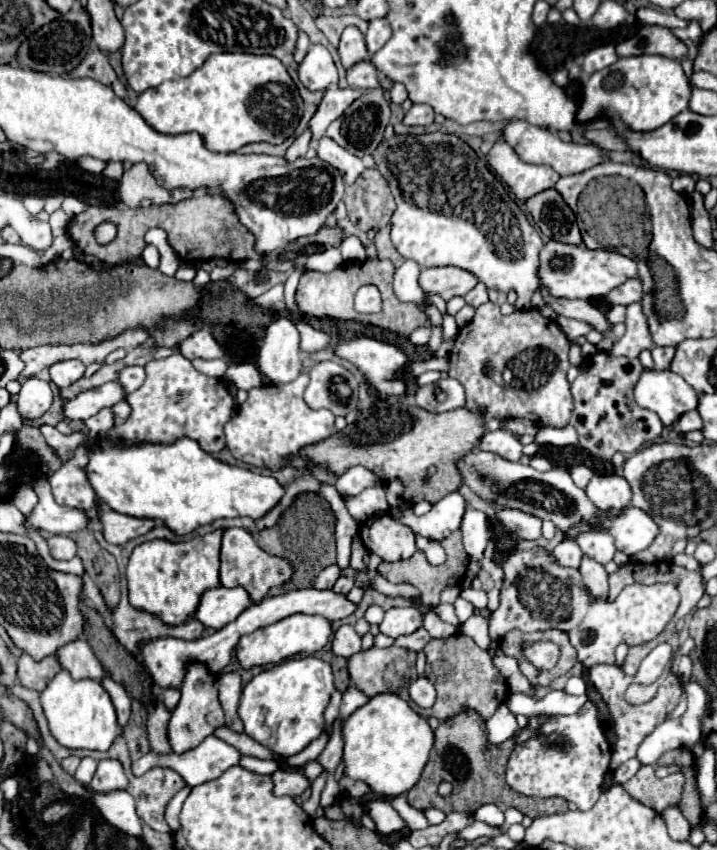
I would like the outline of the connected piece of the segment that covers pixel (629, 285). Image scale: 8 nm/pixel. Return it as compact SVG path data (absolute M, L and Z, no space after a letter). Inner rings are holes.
M634 277L634 279L630 279L630 281L624 281L624 283L618 285L616 289L612 289L606 297L608 297L608 301L610 301L612 305L614 305L614 303L618 303L618 305L630 305L630 303L642 299L642 285L640 285L640 281Z

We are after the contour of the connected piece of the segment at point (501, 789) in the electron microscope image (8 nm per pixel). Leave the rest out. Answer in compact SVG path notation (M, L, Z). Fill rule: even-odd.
M466 711L448 721L442 721L442 725L434 733L436 733L436 739L434 739L434 749L432 749L432 759L426 765L420 781L406 793L408 805L422 809L422 811L430 809L430 807L438 807L444 813L462 811L462 813L474 815L478 807L482 807L486 803L494 803L498 807L506 805L506 809L516 807L532 819L568 811L568 803L560 797L530 799L530 797L522 797L522 795L514 793L506 785L504 771L506 771L506 761L514 749L514 741L510 739L502 745L488 743L484 719L476 711ZM442 781L452 783L452 793L448 797L442 797L438 793L438 785Z

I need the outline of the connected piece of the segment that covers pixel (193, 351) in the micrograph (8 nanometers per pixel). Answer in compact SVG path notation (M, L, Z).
M200 329L196 331L192 337L184 339L180 343L180 353L188 359L222 359L224 357L224 349L222 345L218 345L218 341L212 337L210 329Z

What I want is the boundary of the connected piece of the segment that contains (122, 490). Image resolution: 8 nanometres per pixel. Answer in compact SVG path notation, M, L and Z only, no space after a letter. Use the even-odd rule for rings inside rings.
M96 439L96 445L98 447L90 453L90 463L86 471L98 499L118 513L162 521L176 535L188 535L194 529L202 525L210 525L220 517L262 519L284 497L284 487L274 477L260 475L246 467L228 465L212 457L210 453L206 453L192 439L180 439L174 445L144 443L136 447L126 447L124 443L108 443L104 439Z

